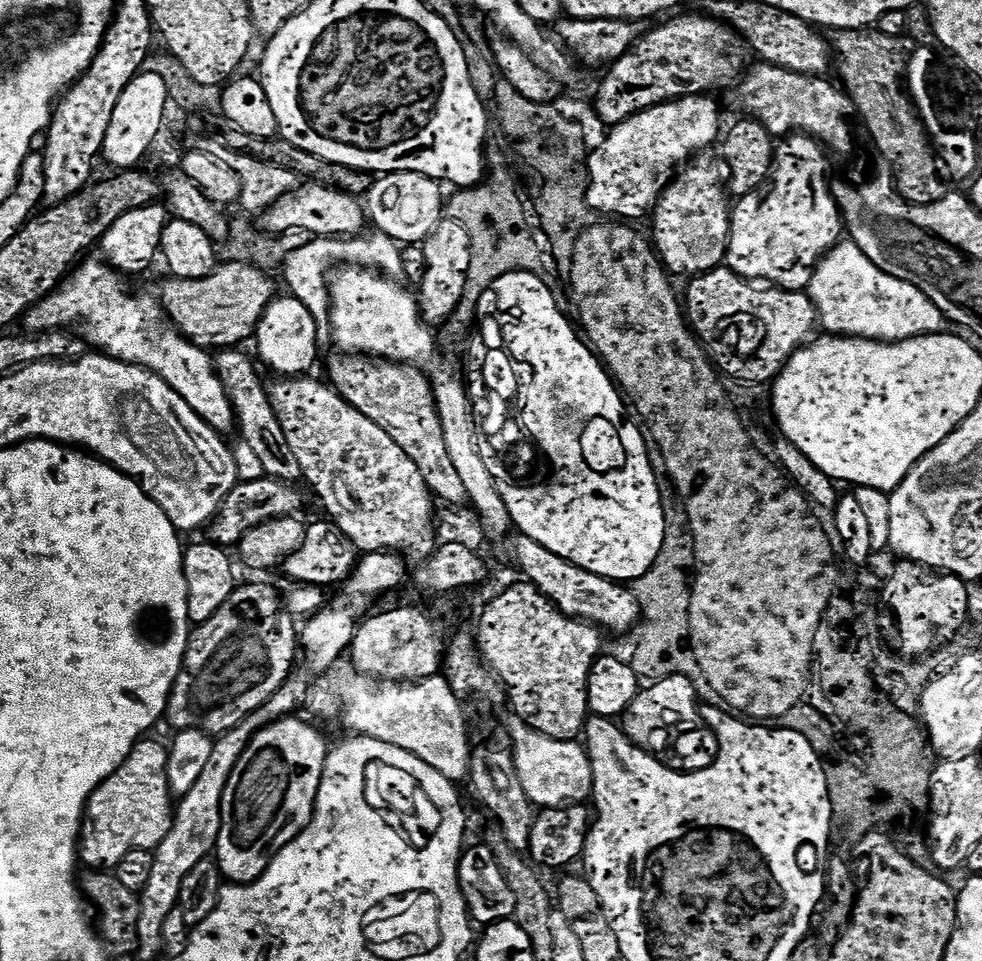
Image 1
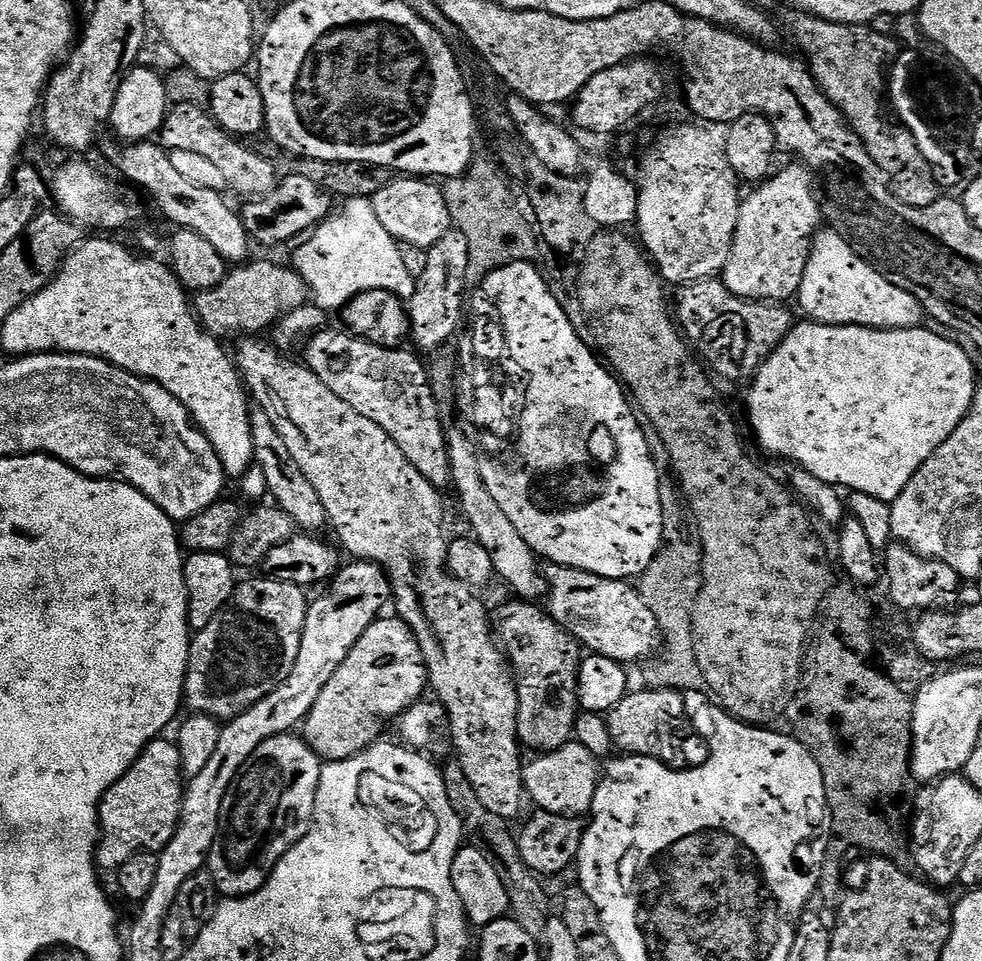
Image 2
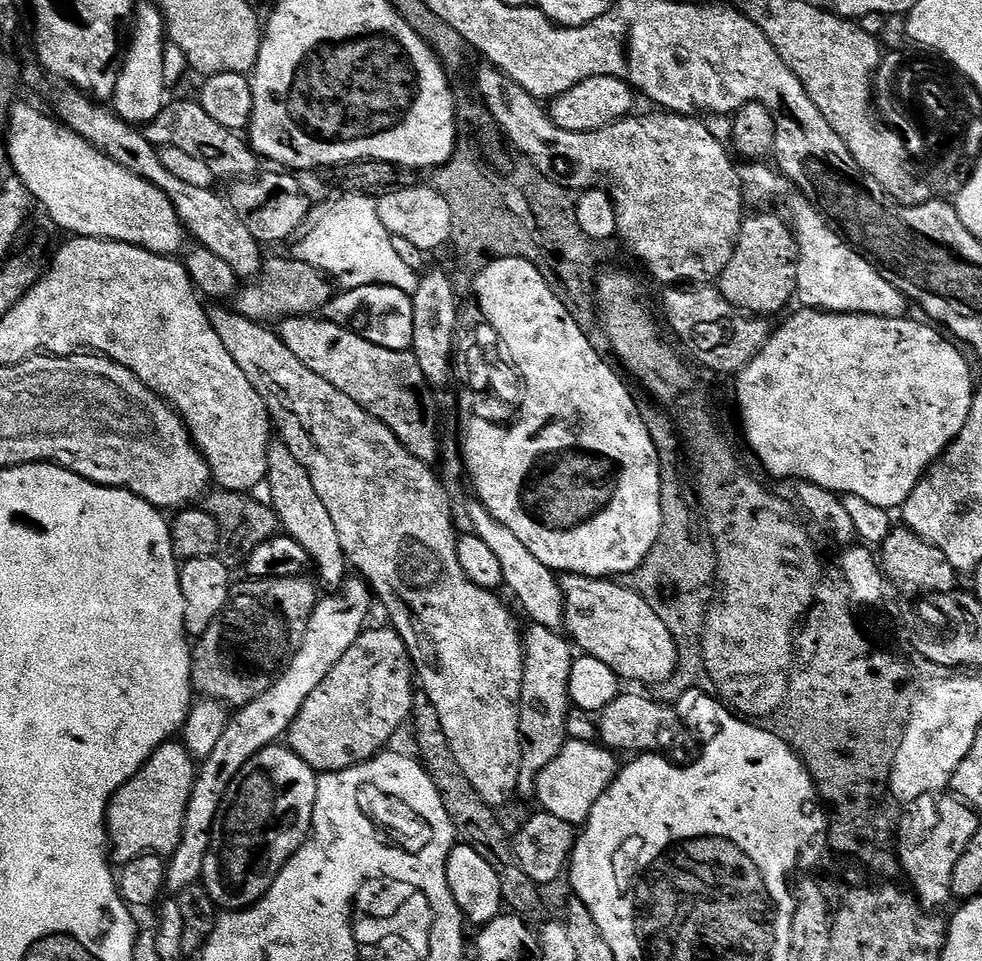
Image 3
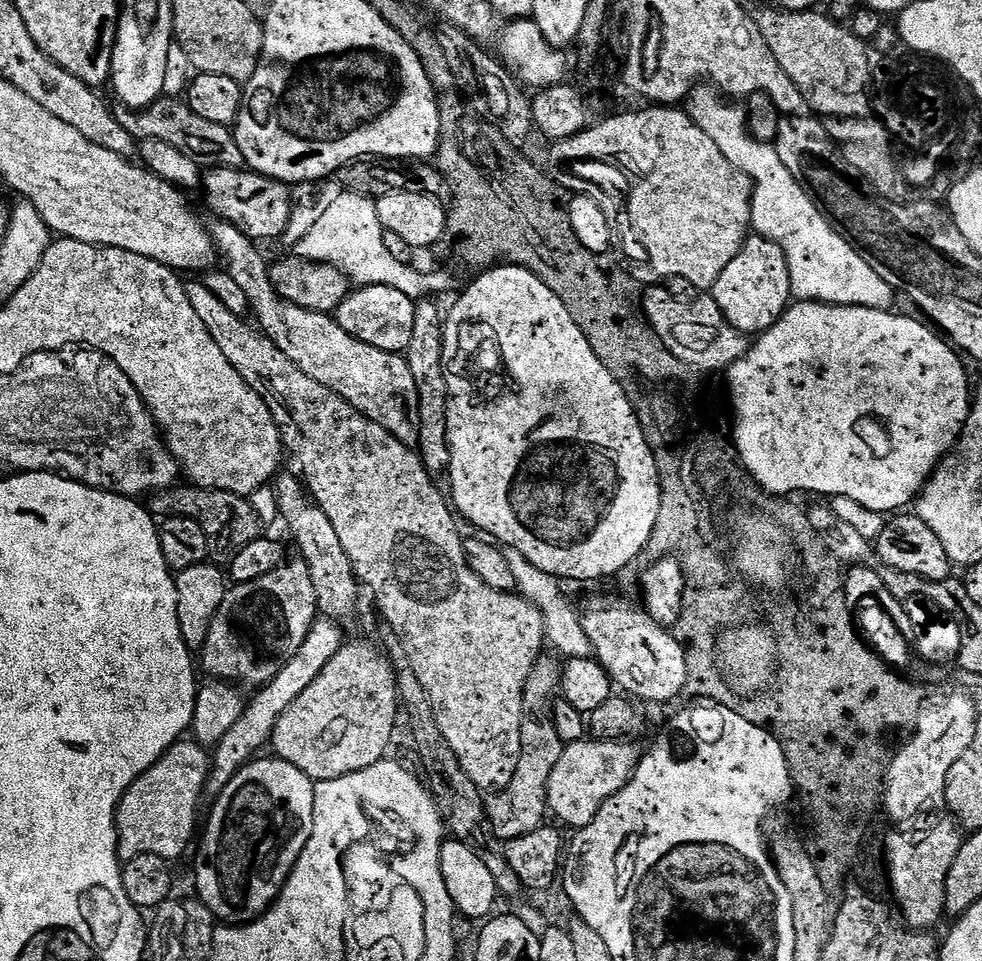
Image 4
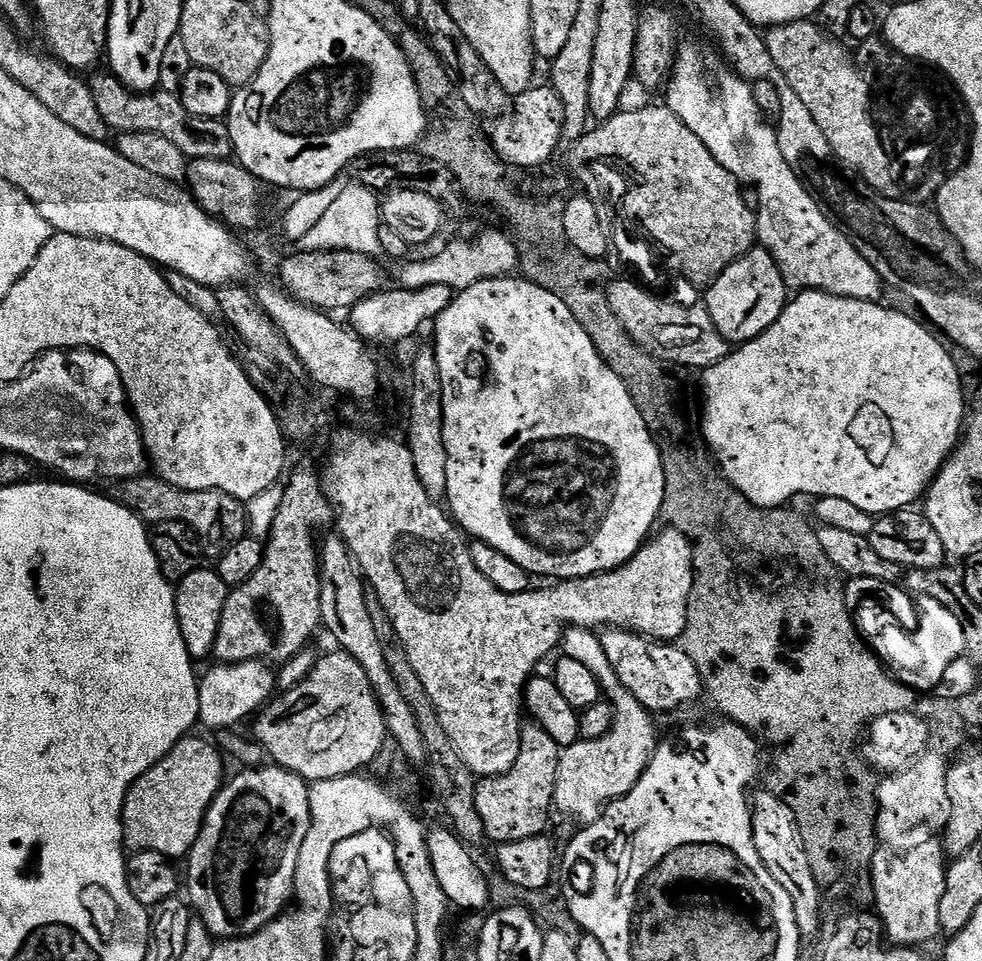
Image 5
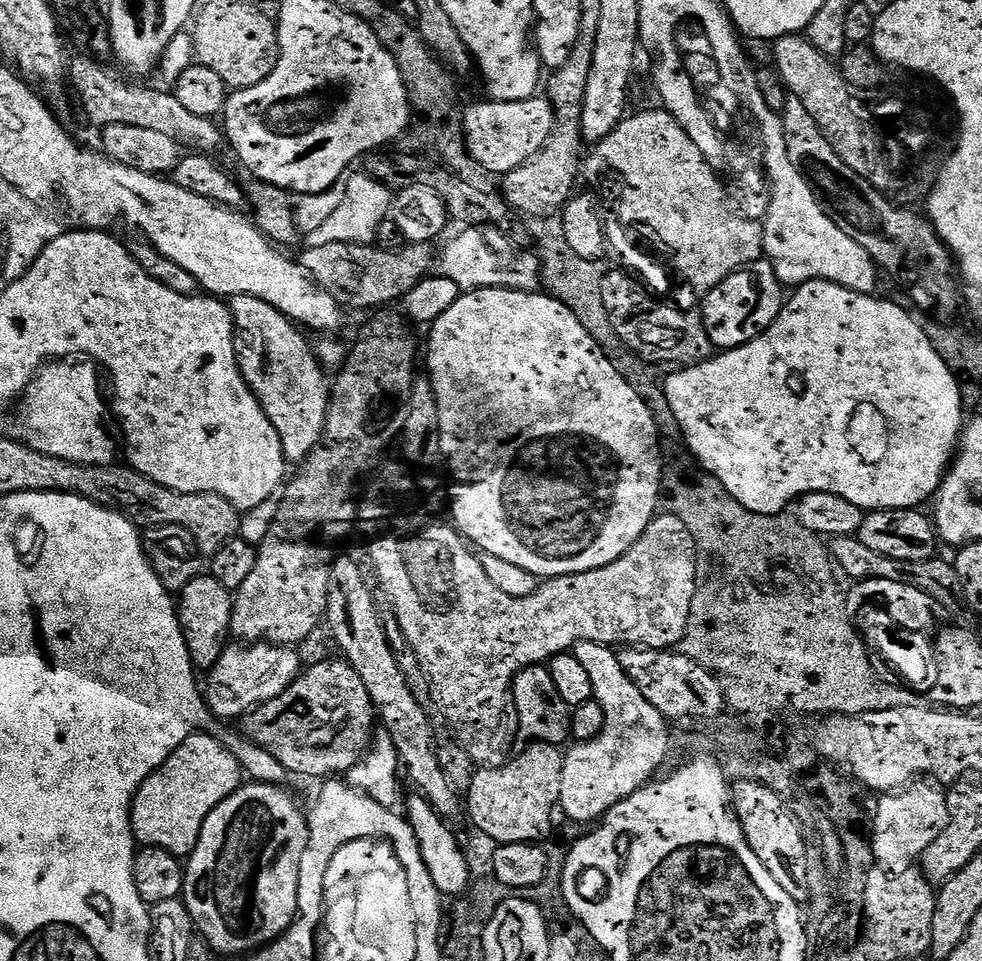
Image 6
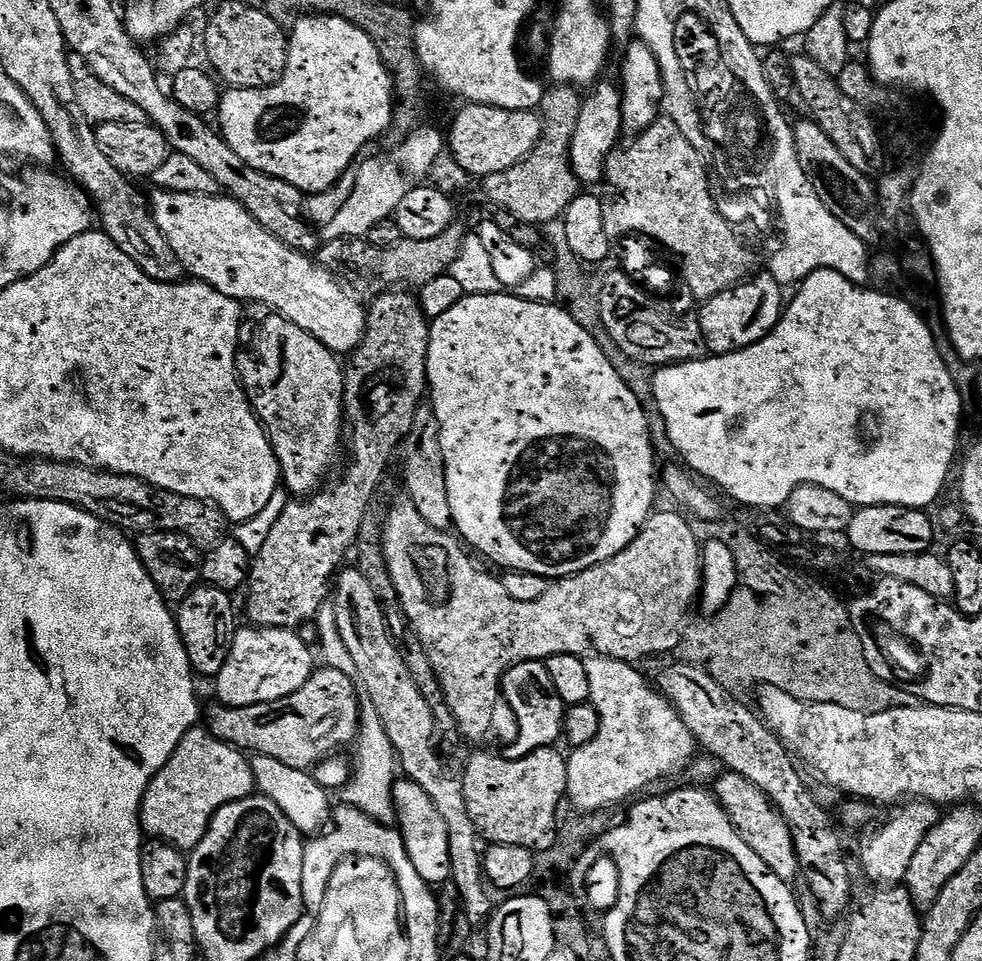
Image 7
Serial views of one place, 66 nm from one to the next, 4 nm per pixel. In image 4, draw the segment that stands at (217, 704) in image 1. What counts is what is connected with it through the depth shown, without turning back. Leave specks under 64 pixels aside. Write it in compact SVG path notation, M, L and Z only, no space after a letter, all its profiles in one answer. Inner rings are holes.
M301 558L289 559L270 574L262 578L254 578L254 582L243 585L242 590L228 590L224 593L224 601L214 618L210 634L202 649L204 668L209 677L220 682L227 682L233 686L269 684L275 676L302 650L302 642L310 634L313 624L318 619L316 595L314 594L314 578L310 578L310 570Z

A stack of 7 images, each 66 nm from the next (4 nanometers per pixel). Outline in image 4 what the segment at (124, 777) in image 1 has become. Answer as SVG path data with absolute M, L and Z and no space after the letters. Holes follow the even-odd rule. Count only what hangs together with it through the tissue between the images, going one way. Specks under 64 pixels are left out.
M177 742L164 753L164 757L150 770L143 772L126 790L116 811L116 833L118 834L118 856L121 861L138 858L138 854L158 854L169 862L176 859L192 844L192 831L196 828L196 815L200 812L200 799L205 799L208 783L210 756L199 743Z

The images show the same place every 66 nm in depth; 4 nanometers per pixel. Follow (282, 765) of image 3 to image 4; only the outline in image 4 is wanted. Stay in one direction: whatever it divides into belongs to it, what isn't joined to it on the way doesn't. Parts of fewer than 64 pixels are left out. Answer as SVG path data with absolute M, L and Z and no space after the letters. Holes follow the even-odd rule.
M253 758L249 760L243 768L238 770L238 774L234 774L234 778L230 778L230 782L221 790L219 796L215 797L213 804L216 805L213 806L212 813L208 816L208 829L204 832L204 841L200 844L200 857L196 860L195 895L210 908L212 913L215 914L217 921L223 922L228 926L250 924L271 908L274 901L280 897L280 892L284 889L288 875L294 870L294 866L298 862L306 842L310 842L312 831L314 830L314 790L316 786L313 780L306 774L302 774L302 770L298 770L298 766L294 766L285 760L279 758L271 758L272 760L260 759Z

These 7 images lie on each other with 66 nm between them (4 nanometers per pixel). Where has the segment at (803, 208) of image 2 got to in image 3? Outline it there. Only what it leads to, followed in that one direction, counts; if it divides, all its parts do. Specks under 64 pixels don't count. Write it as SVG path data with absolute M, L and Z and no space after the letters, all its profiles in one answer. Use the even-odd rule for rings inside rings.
M749 215L740 225L740 237L736 243L736 249L718 281L719 290L741 312L757 318L772 318L775 312L780 312L788 303L793 303L798 282L799 253L796 235L789 223L787 226L782 219L774 216Z

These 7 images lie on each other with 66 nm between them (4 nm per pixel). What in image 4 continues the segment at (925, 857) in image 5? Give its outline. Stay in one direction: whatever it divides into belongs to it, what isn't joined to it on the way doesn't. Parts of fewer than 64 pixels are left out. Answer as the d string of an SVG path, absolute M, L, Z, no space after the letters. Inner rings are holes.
M951 819L948 820L934 825L921 840L905 848L892 848L889 852L887 849L886 872L890 884L892 880L892 892L896 895L898 908L900 903L903 923L909 928L932 930L940 919L945 919L946 874L950 874L950 866L954 858L958 858L962 843L961 829Z

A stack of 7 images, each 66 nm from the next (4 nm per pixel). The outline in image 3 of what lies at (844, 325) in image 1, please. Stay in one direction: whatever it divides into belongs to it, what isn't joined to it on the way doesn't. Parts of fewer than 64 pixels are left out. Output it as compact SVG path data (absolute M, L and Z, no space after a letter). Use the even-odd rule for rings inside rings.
M796 198L792 204L792 212L796 215L794 233L798 254L798 282L796 283L795 299L806 308L817 308L819 312L841 312L842 314L870 314L871 316L885 316L894 318L903 317L909 301L882 274L866 257L860 255L855 248L848 245L843 236L839 236L835 230L824 220L824 215L817 210L816 205L809 204L803 198Z

